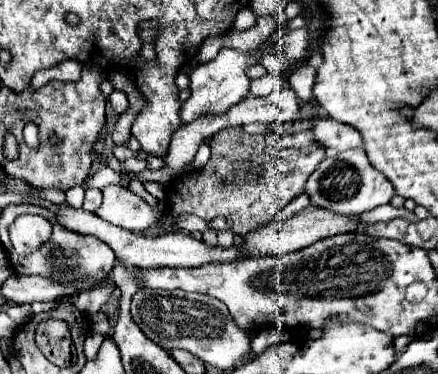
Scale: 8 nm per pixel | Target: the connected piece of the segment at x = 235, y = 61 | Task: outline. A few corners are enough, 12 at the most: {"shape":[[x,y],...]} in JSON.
{"shape":[[274,30],[254,56],[222,48],[190,74],[182,124],[222,114],[248,94],[246,68],[276,52]]}

